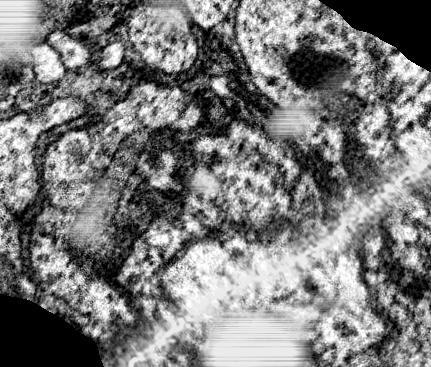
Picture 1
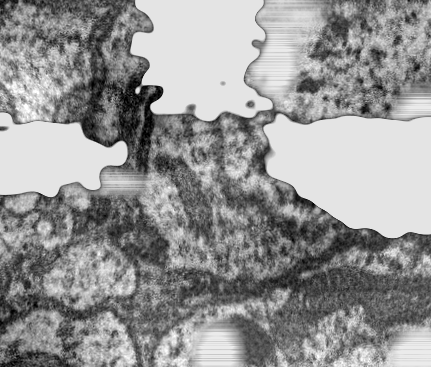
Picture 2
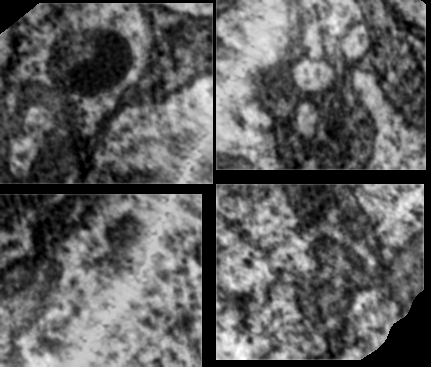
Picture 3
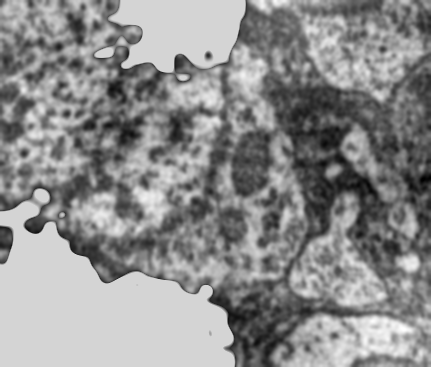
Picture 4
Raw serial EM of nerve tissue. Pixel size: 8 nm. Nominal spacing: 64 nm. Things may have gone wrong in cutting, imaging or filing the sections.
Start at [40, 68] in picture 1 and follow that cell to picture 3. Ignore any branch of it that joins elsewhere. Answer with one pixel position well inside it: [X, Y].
[355, 44]

